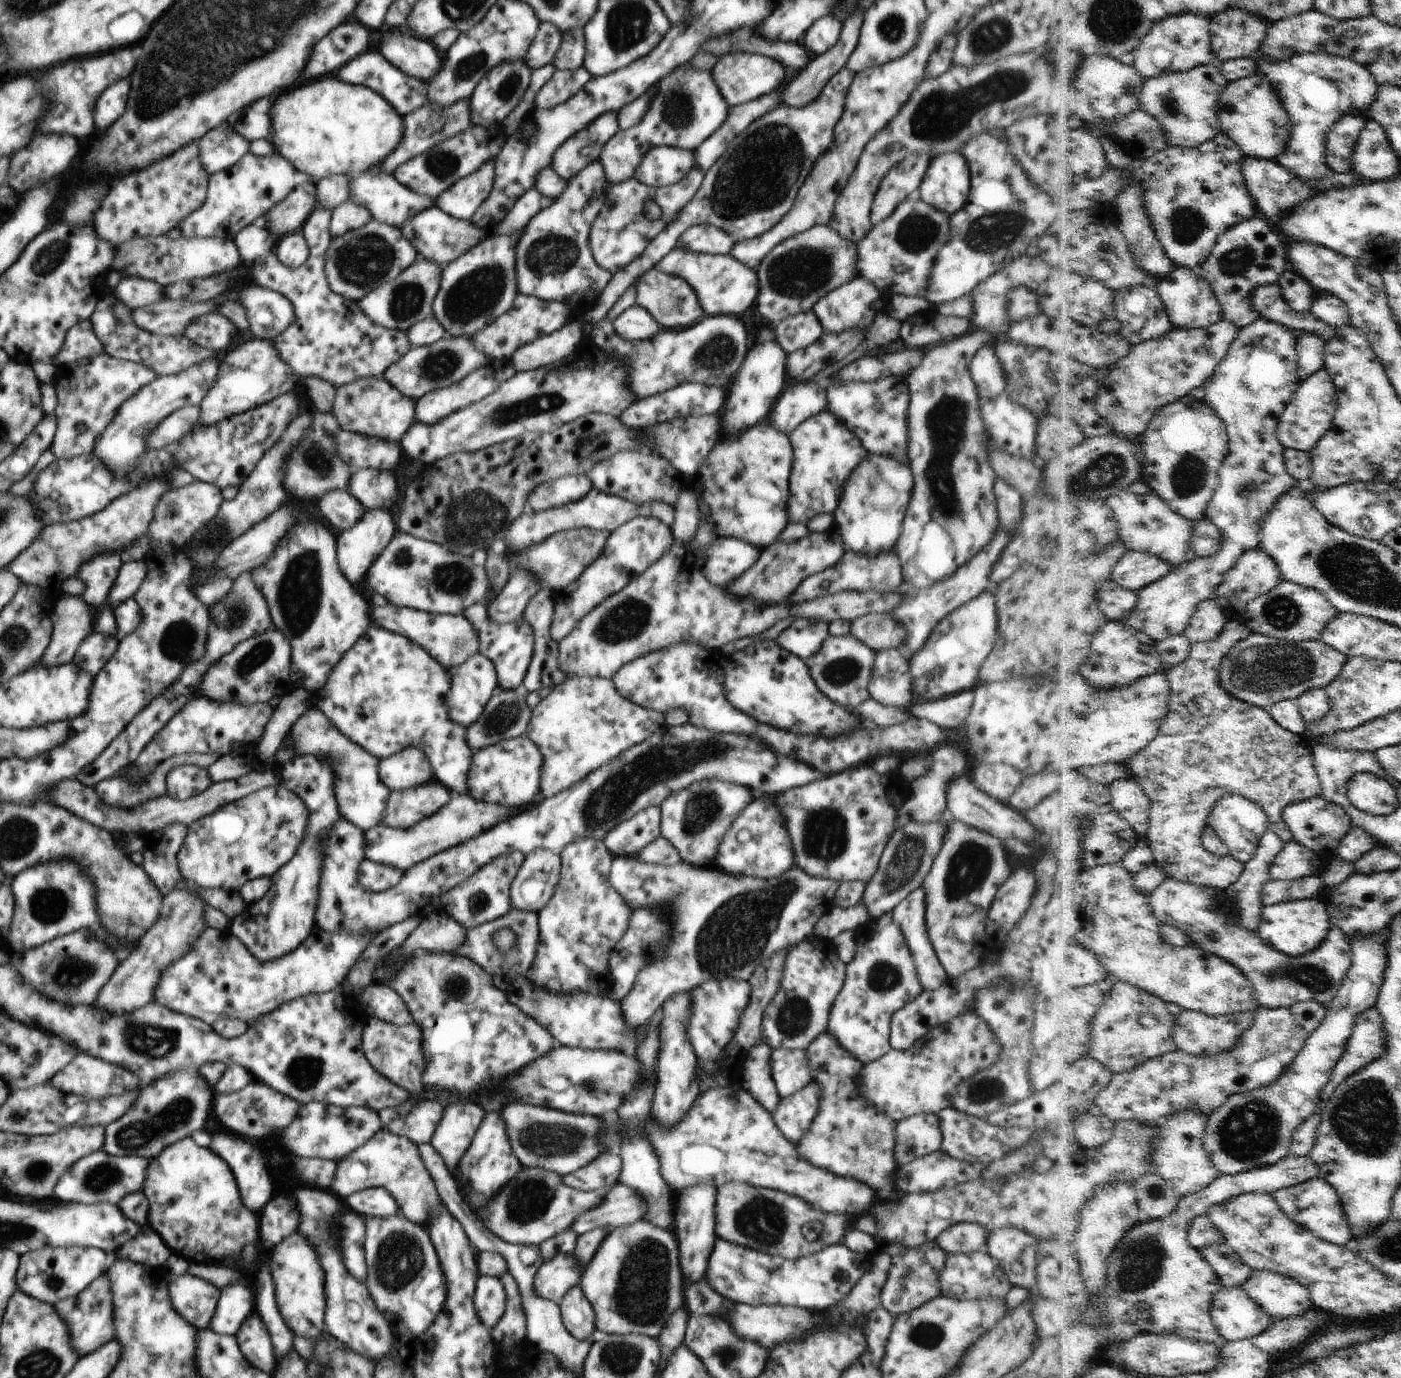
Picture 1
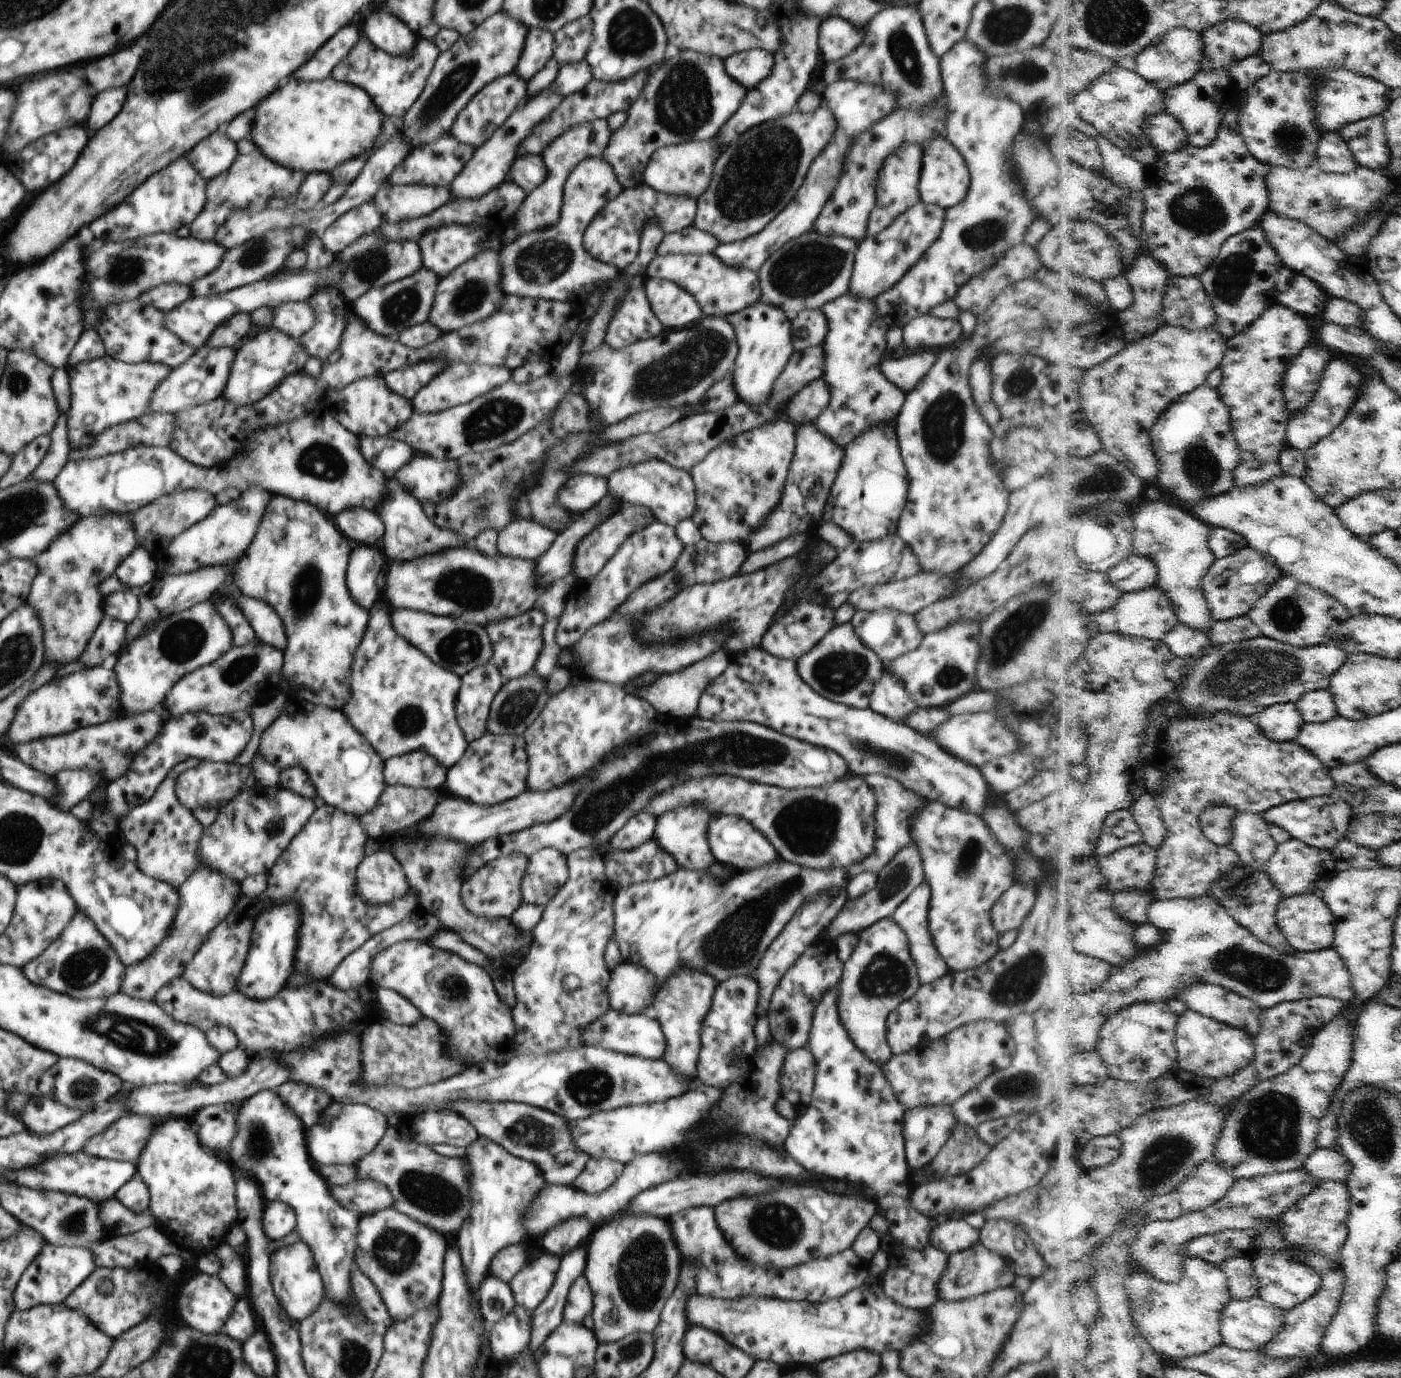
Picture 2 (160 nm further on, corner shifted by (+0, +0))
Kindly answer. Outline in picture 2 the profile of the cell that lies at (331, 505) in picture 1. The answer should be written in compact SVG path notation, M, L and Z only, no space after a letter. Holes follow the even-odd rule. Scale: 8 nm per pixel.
M360 508L338 514L336 526L338 530L342 530L342 534L346 534L346 538L371 547L381 542L385 533L382 520L374 512L360 510Z

